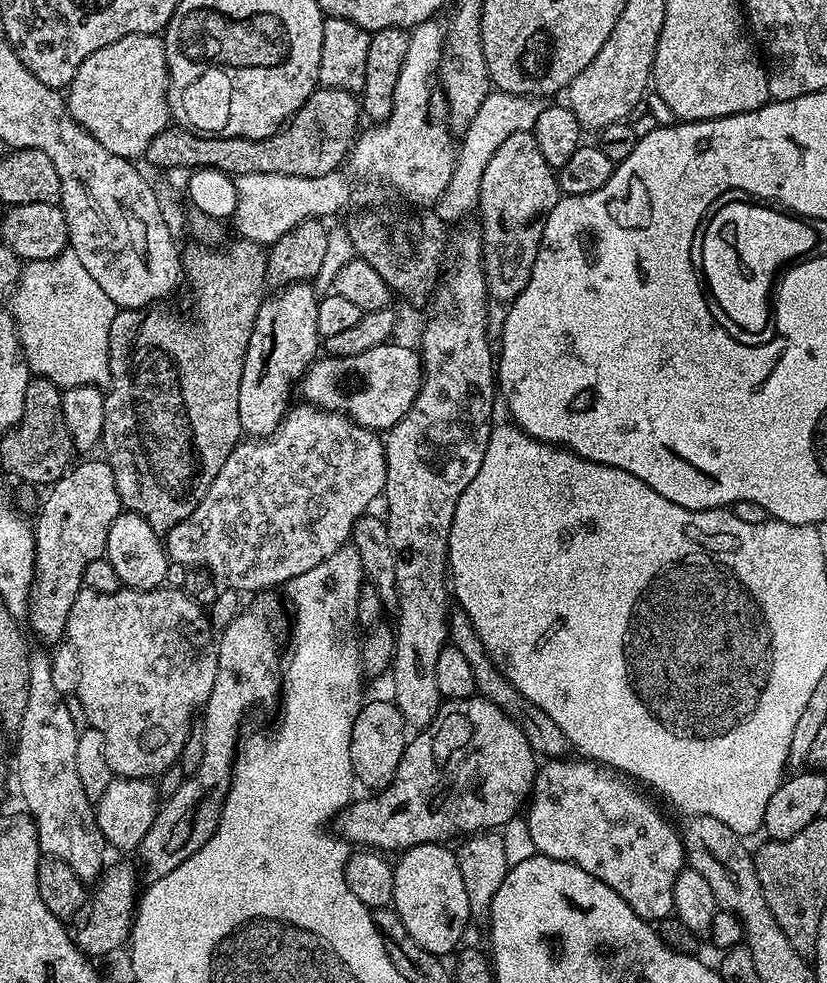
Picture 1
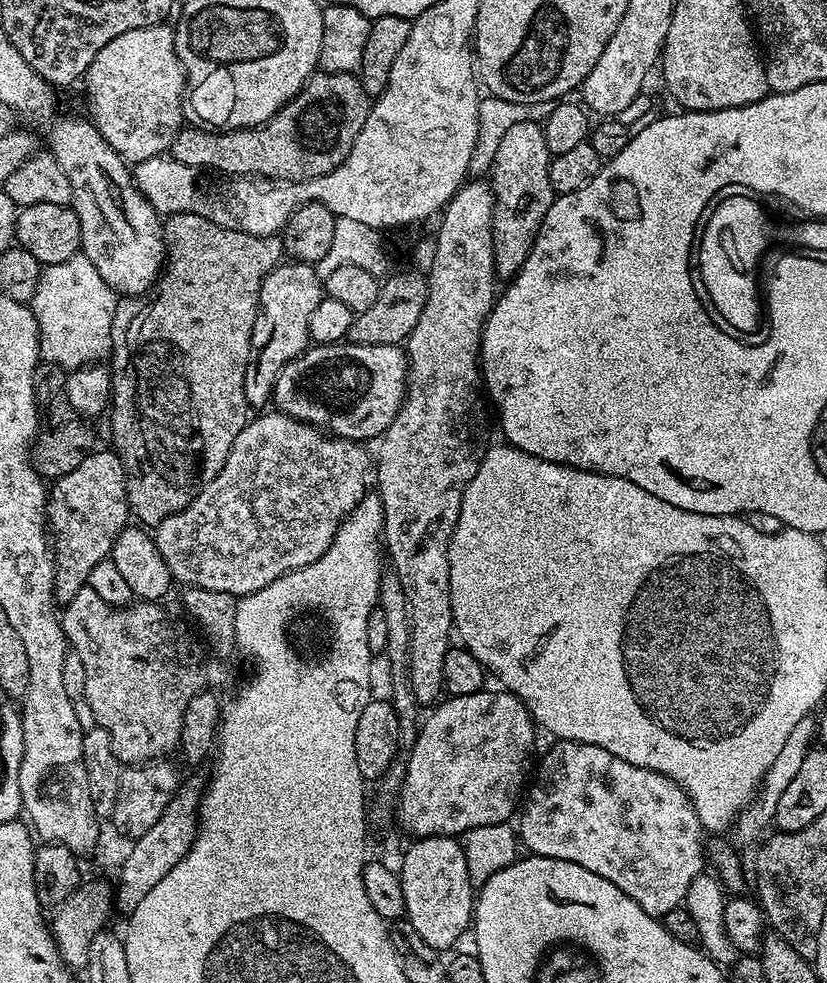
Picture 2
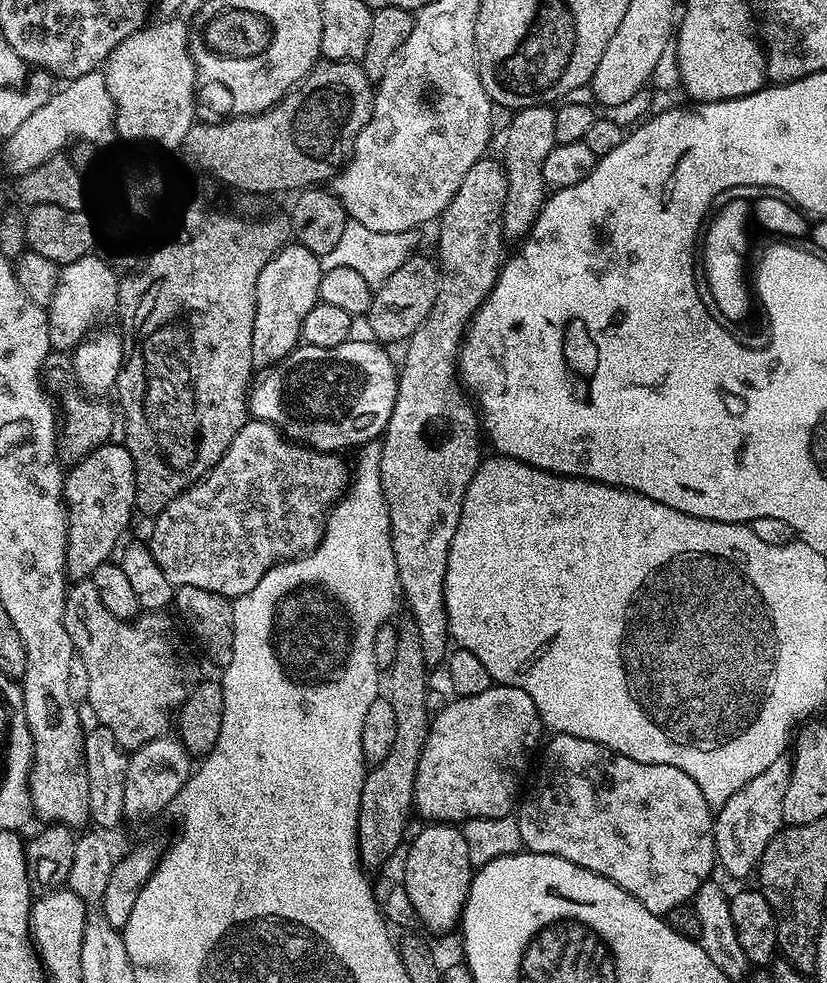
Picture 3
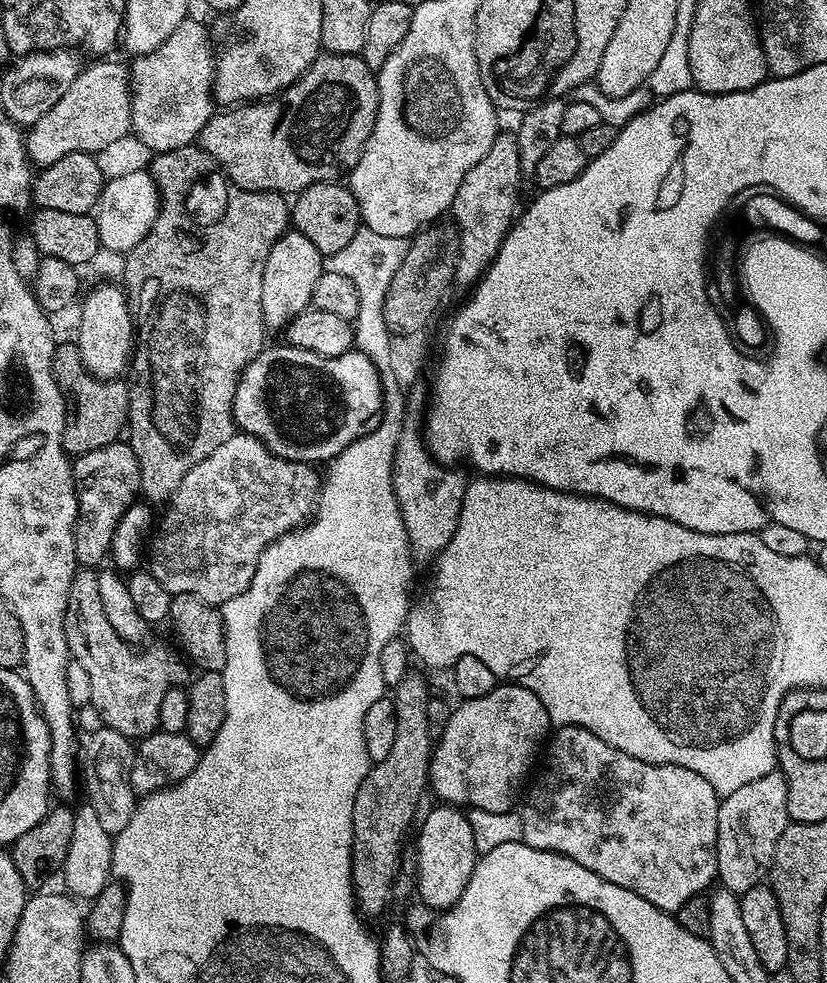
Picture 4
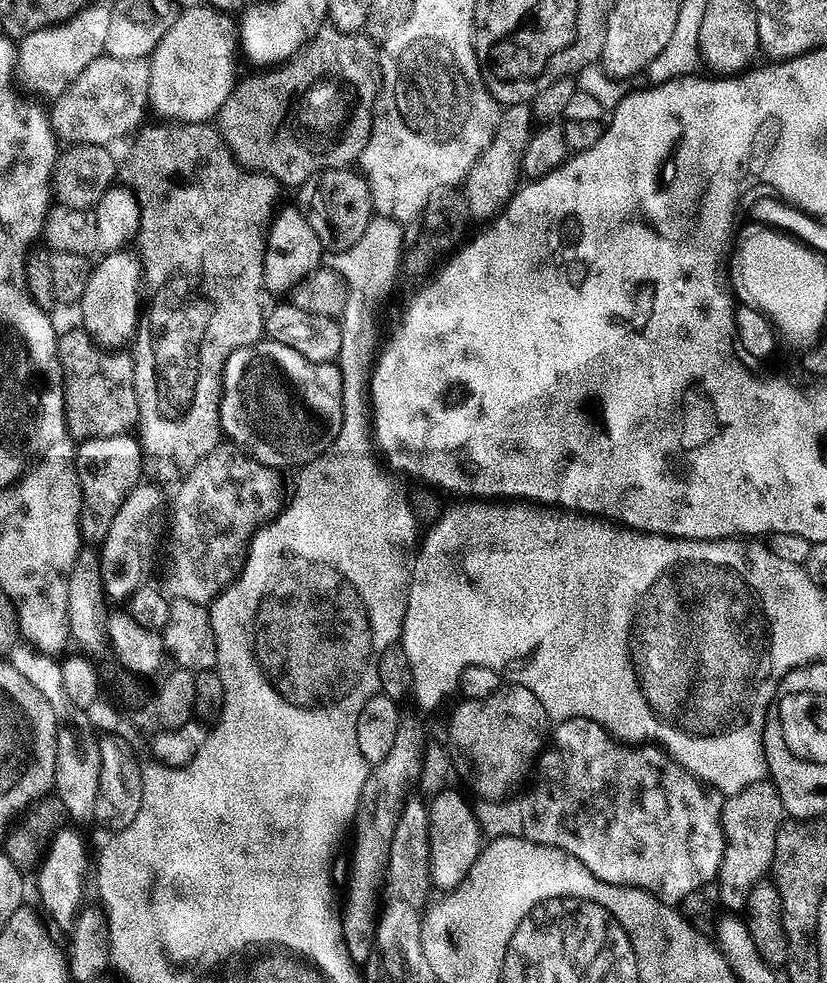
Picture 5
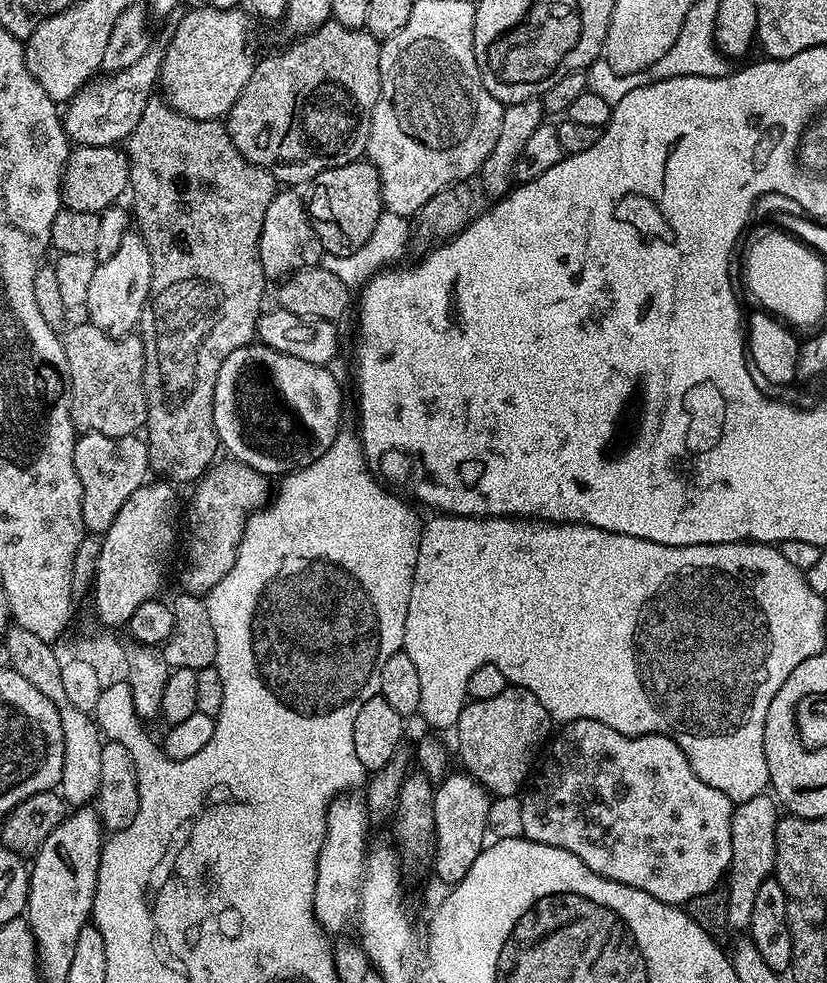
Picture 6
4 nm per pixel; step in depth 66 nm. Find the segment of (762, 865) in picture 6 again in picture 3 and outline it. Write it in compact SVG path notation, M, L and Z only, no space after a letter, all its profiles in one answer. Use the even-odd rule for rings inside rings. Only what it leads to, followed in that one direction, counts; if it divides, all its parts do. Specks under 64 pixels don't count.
M787 755L774 758L758 778L750 778L738 794L730 794L724 804L719 805L714 816L712 837L716 843L716 859L732 876L748 876L757 871L766 846L784 824L782 798L786 798L786 786L790 786L792 761Z

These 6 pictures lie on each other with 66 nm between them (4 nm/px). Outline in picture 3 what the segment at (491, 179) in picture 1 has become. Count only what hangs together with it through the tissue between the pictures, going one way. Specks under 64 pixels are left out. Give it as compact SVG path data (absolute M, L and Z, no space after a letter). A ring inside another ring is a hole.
M539 104L519 109L508 124L508 133L504 136L504 156L502 163L508 189L502 214L503 234L509 241L516 242L528 235L536 216L542 210L546 199L546 189L542 182L542 162L546 154L557 144L554 138L554 118L556 108Z

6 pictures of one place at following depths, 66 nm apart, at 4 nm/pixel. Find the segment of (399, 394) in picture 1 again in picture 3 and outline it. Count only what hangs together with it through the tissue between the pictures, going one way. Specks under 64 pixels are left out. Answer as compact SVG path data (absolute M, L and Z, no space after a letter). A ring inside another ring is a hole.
M349 338L342 342L342 346L334 347L299 345L252 382L248 396L249 413L257 420L274 425L287 439L319 452L339 453L344 450L340 448L356 450L379 441L394 410L398 368L395 363L392 365L387 347L371 339L356 339Z

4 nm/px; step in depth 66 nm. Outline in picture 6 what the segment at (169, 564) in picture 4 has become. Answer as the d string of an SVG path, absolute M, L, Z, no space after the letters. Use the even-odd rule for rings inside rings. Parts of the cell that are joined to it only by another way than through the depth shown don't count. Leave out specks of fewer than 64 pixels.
M235 459L225 461L225 464L213 463L202 478L195 481L196 489L188 500L188 541L184 544L188 561L180 572L183 591L188 594L207 594L230 574L249 516L270 496L267 475Z

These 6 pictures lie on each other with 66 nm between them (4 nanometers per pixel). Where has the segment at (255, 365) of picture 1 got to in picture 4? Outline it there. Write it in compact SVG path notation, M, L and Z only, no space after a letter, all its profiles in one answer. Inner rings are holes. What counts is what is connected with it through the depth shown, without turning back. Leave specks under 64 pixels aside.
M289 230L270 250L266 258L266 270L262 270L262 314L265 329L283 329L299 312L312 303L312 291L318 286L318 278L324 271L324 256L306 238L306 234Z

